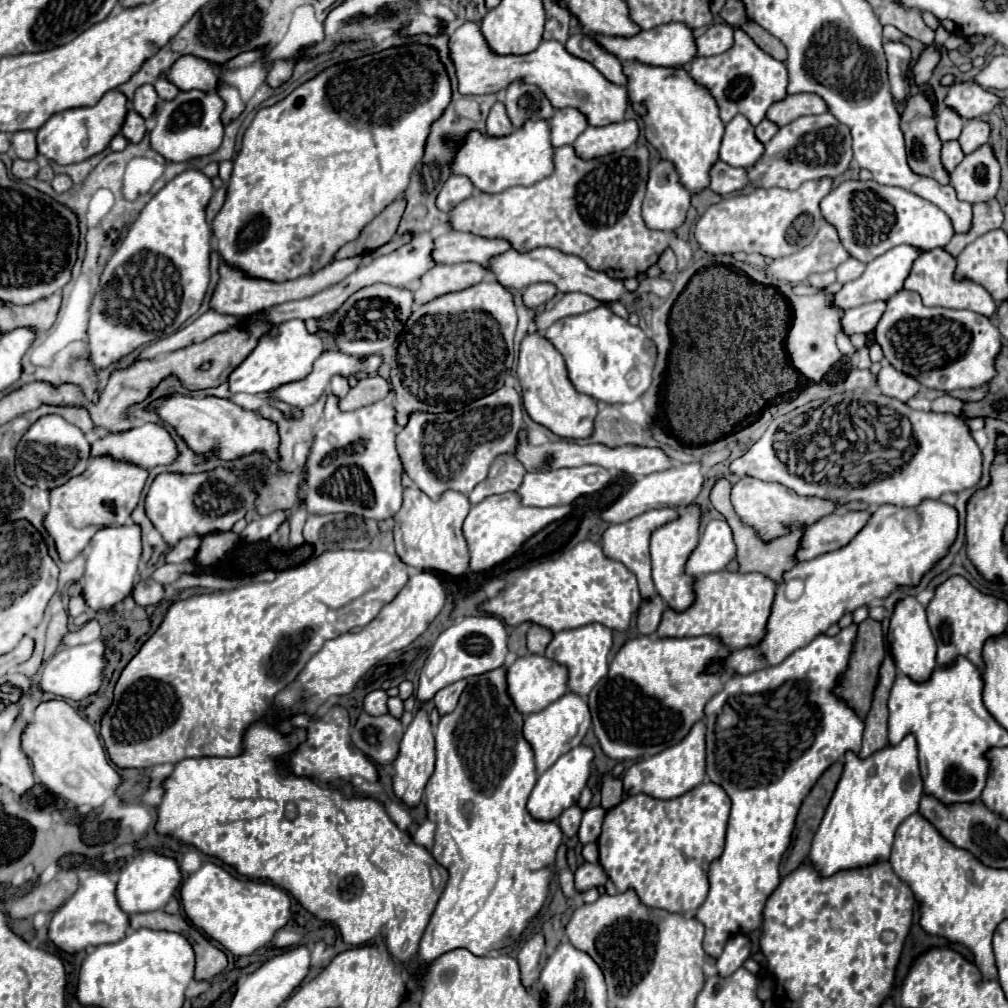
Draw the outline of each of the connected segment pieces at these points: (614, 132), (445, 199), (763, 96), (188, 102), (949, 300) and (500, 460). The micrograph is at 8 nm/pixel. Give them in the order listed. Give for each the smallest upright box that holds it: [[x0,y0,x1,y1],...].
[[572,120,638,160],[436,174,474,212],[690,28,788,126],[150,90,224,162],[904,248,996,316],[468,456,526,504]]

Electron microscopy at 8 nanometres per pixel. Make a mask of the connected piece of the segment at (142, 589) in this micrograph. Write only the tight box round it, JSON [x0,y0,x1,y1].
[132,580,164,606]

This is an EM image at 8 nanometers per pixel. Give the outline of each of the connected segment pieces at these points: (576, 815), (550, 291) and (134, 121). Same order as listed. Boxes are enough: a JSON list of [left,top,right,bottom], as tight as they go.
[[558,806,582,838],[522,282,556,310],[122,110,146,144]]

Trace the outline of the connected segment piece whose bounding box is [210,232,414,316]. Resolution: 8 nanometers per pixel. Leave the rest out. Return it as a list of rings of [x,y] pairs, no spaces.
[[[404,232],[400,234],[398,238],[386,242],[384,246],[376,248],[376,250],[364,250],[362,254],[358,256],[352,256],[352,258],[344,258],[344,260],[334,260],[332,264],[324,266],[322,270],[318,272],[312,272],[312,274],[306,274],[306,276],[300,276],[296,280],[288,280],[288,282],[268,282],[268,280],[256,280],[256,278],[248,278],[244,276],[240,270],[234,270],[226,264],[220,266],[220,282],[216,286],[216,292],[212,296],[212,308],[222,312],[222,314],[232,314],[232,316],[252,316],[264,308],[270,308],[270,306],[276,306],[276,304],[282,304],[282,302],[290,302],[290,300],[302,300],[302,298],[308,298],[308,296],[314,296],[318,292],[322,292],[324,288],[330,288],[332,284],[338,284],[340,280],[344,280],[348,274],[352,274],[354,270],[362,268],[364,264],[370,264],[374,258],[378,256],[384,256],[388,252],[394,252],[396,248],[400,248],[402,244],[408,244],[412,240],[412,232]]]

